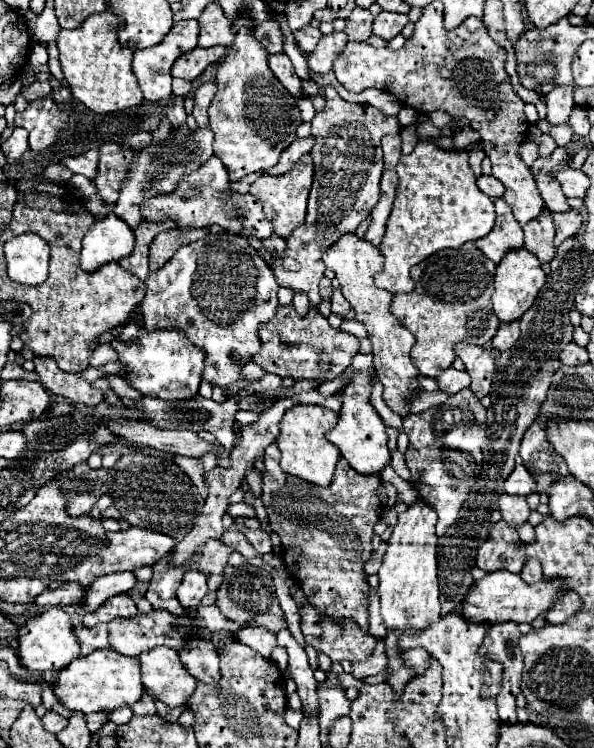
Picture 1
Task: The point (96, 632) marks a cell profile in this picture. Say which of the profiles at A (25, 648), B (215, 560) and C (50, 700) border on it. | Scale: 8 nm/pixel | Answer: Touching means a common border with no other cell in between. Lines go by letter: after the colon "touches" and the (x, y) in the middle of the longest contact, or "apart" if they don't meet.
A: touches (76, 638)
B: apart
C: apart

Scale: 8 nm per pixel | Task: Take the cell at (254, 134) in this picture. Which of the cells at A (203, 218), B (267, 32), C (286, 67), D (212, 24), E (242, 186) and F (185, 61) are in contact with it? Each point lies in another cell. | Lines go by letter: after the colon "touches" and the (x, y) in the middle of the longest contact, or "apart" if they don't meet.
A: touches (224, 167)
B: touches (259, 41)
C: touches (278, 79)
D: touches (233, 35)
E: touches (246, 175)
F: touches (224, 55)

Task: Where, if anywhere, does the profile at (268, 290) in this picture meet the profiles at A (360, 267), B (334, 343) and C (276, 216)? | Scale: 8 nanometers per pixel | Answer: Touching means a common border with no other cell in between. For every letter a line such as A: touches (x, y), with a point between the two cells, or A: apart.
A: apart
B: touches (259, 328)
C: apart

